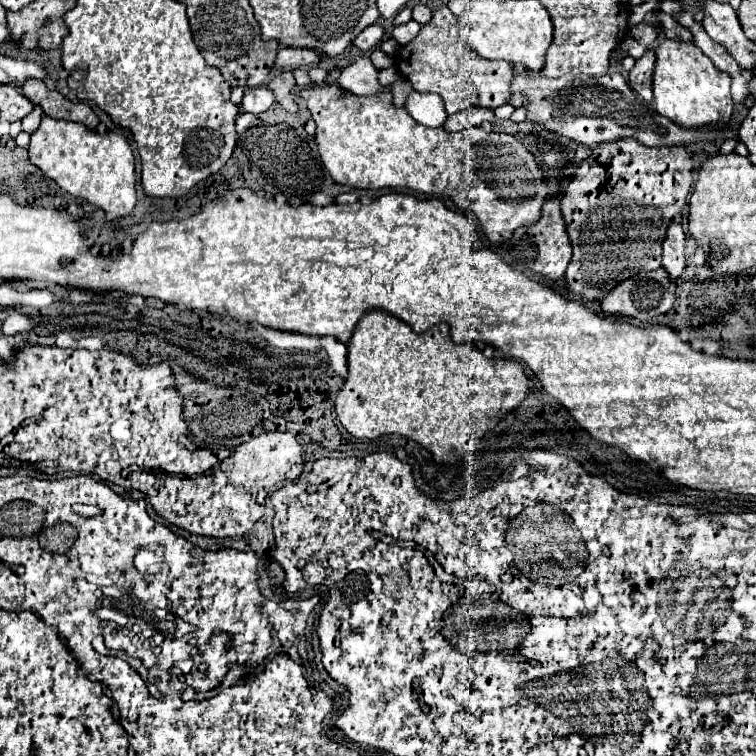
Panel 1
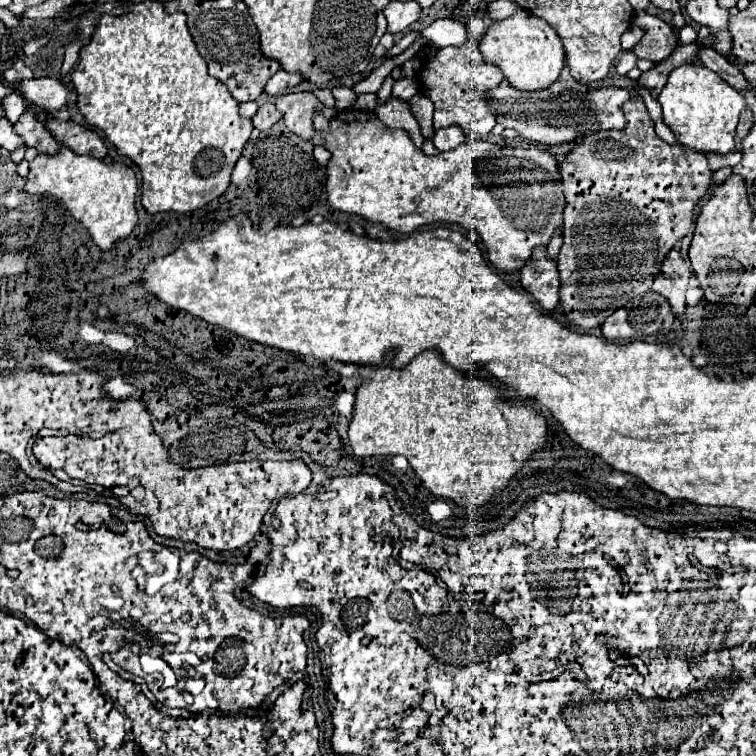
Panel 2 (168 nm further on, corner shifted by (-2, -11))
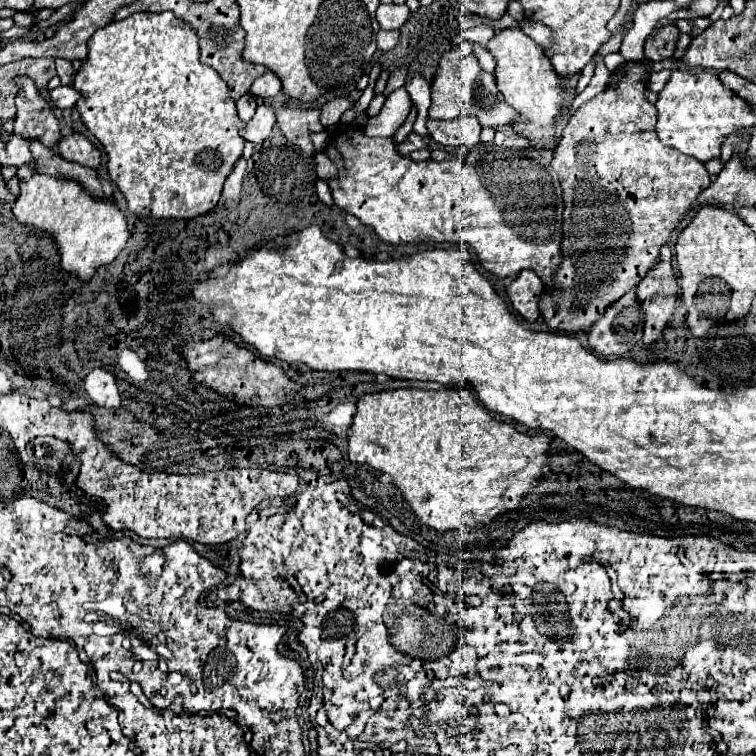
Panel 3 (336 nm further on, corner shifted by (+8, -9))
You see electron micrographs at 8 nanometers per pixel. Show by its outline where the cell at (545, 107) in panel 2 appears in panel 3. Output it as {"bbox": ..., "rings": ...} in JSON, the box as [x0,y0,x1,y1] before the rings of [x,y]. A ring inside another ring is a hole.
{"bbox":[428,41,516,127],"rings":[[[462,41],[454,45],[452,49],[444,51],[432,81],[432,105],[428,111],[430,119],[458,119],[464,115],[474,115],[482,127],[500,127],[512,123],[516,117],[514,109],[506,101],[492,103],[492,89],[496,89],[494,77],[490,73],[482,71],[478,65],[478,59],[472,51],[472,45],[468,41]]]}

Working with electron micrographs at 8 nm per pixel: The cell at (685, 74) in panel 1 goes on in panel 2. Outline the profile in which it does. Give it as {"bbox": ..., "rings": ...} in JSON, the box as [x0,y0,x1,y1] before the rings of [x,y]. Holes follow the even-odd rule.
{"bbox":[658,61,746,153],"rings":[[[696,61],[696,63],[684,63],[676,67],[668,75],[668,83],[658,95],[658,103],[662,107],[664,123],[674,131],[676,139],[682,145],[704,153],[734,151],[736,125],[742,109],[746,109],[746,101],[734,87],[724,83],[720,75],[716,75],[714,71],[708,71],[702,63]]]}

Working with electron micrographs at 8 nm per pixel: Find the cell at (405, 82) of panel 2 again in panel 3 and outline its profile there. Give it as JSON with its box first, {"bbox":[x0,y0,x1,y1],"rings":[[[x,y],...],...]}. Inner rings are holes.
{"bbox":[364,87,412,137],"rings":[[[400,87],[386,99],[380,115],[368,121],[364,133],[368,137],[392,137],[392,133],[406,121],[410,109],[412,109],[410,95],[404,87]]]}

